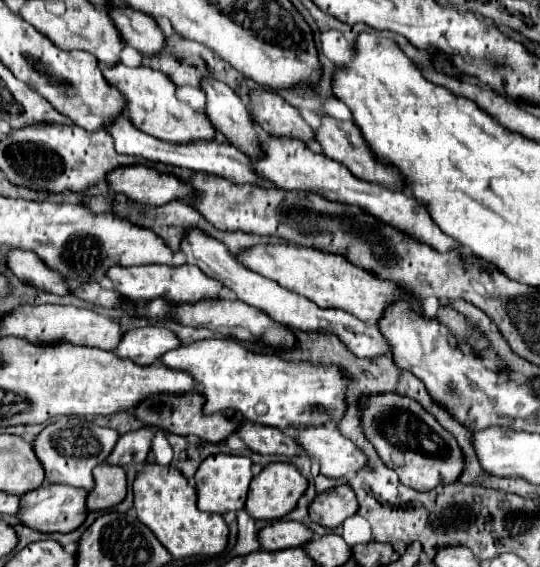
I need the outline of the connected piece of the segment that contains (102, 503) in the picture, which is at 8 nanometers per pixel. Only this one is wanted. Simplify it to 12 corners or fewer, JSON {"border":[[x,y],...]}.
{"border":[[101,464],[89,510],[119,506],[127,496],[127,470]]}

